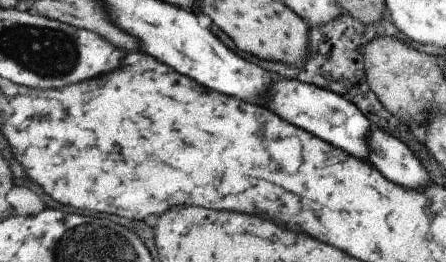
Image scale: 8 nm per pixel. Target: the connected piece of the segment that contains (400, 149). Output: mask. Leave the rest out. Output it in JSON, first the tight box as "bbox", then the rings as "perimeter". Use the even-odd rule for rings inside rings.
{"bbox":[367,125,429,187],"perimeter":[[[370,125],[367,136],[370,146],[369,161],[385,173],[385,177],[393,179],[399,185],[413,187],[429,181],[429,176],[415,154],[394,135],[387,133],[384,129]]]}

